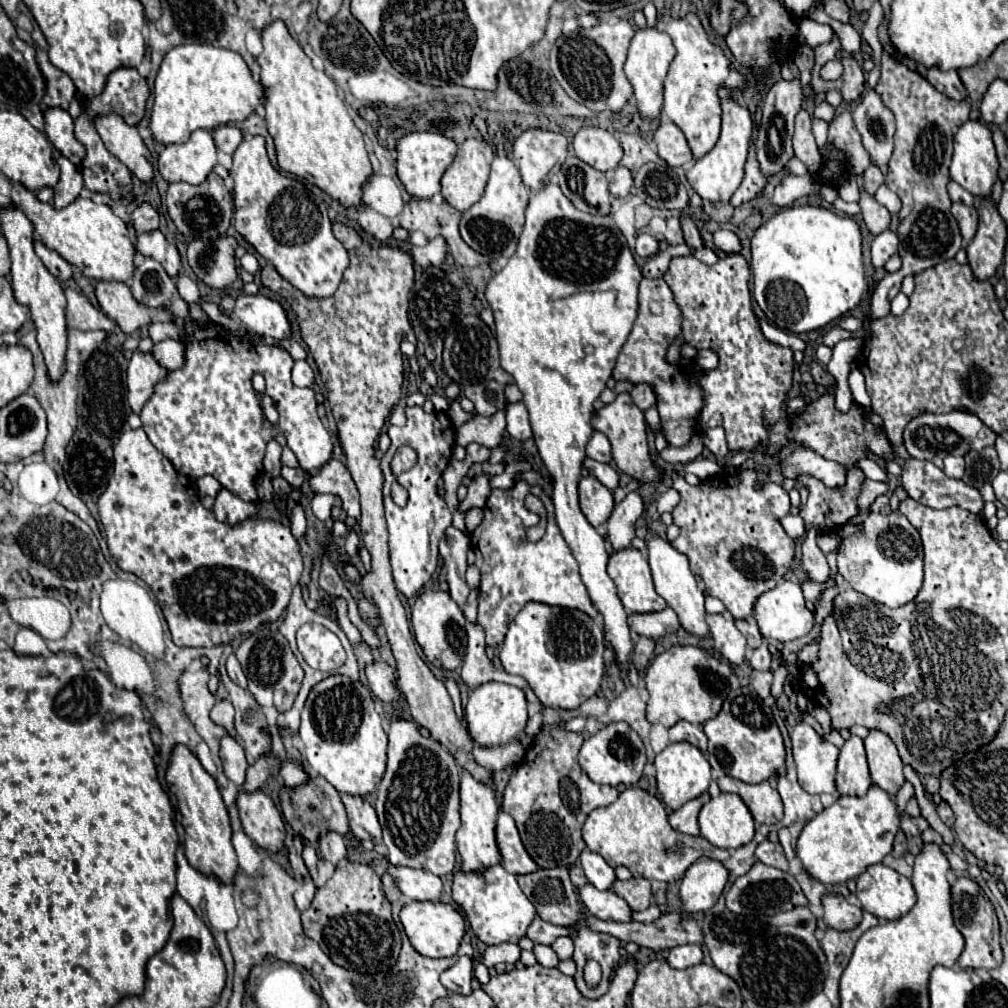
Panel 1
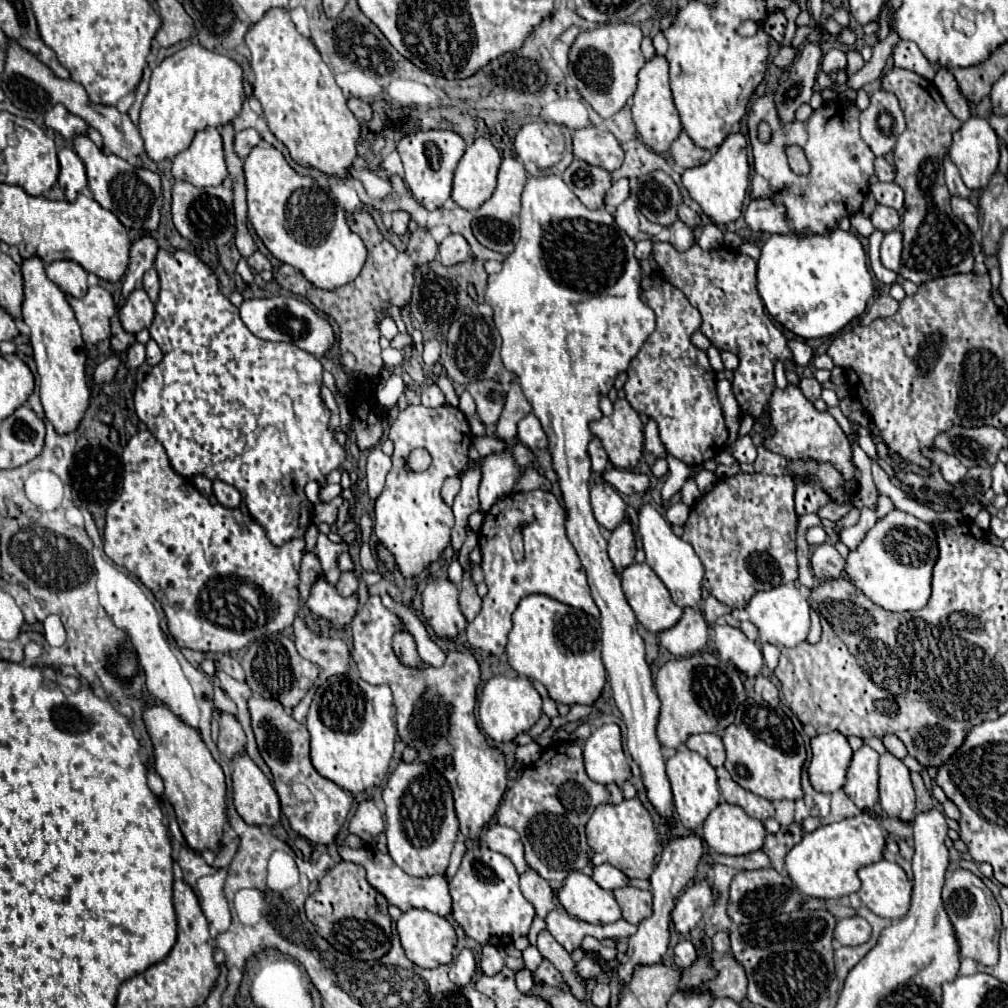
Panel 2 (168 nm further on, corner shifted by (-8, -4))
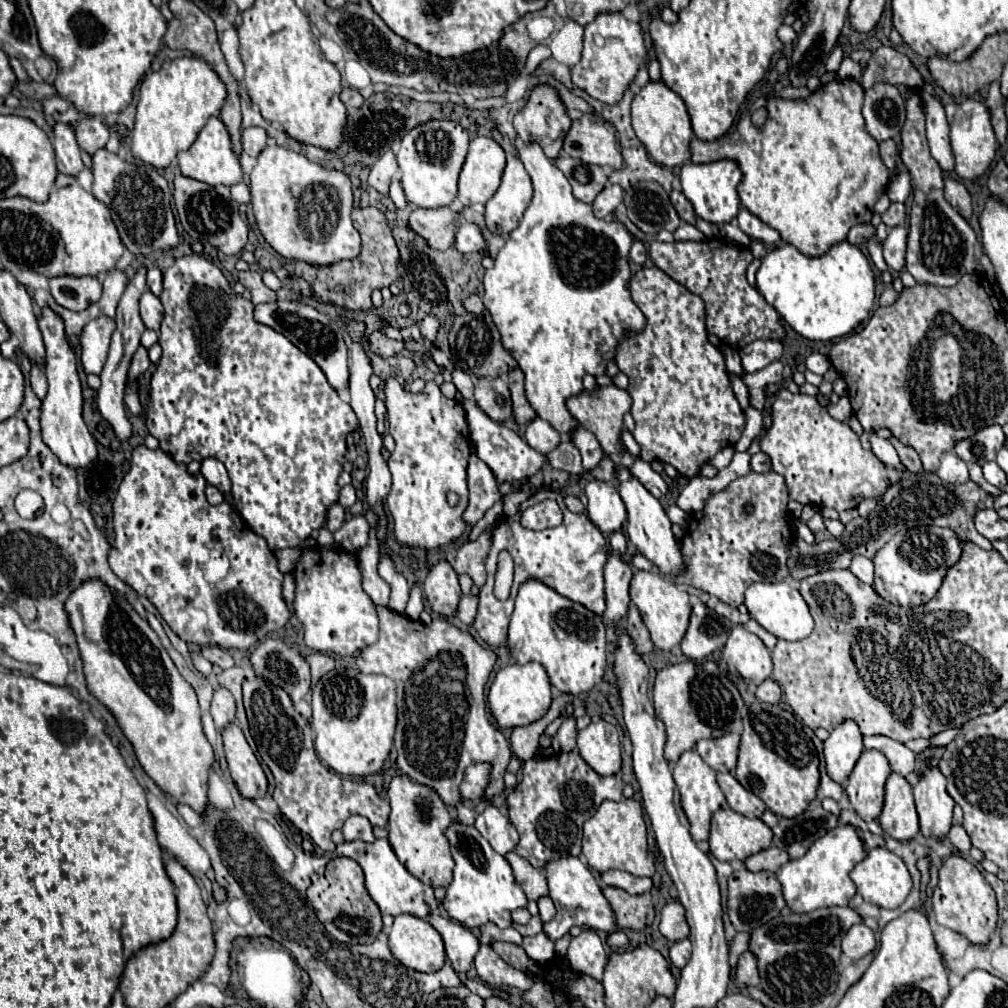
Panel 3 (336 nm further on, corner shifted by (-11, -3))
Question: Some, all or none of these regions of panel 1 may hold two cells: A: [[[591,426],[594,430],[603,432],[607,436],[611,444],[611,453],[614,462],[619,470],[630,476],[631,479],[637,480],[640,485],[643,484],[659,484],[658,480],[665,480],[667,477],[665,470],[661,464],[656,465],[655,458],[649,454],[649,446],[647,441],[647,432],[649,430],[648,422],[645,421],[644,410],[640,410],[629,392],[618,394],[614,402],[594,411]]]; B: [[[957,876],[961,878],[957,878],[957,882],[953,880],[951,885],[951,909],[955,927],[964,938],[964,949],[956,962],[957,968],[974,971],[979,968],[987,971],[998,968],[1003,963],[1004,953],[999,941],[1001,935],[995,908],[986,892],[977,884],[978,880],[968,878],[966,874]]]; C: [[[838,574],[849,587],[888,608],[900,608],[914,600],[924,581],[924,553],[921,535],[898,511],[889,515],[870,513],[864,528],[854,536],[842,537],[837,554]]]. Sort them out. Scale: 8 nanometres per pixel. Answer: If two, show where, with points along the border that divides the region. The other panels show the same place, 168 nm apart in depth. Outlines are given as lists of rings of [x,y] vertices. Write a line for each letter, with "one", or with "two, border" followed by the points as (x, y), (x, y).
A: one
B: one
C: one

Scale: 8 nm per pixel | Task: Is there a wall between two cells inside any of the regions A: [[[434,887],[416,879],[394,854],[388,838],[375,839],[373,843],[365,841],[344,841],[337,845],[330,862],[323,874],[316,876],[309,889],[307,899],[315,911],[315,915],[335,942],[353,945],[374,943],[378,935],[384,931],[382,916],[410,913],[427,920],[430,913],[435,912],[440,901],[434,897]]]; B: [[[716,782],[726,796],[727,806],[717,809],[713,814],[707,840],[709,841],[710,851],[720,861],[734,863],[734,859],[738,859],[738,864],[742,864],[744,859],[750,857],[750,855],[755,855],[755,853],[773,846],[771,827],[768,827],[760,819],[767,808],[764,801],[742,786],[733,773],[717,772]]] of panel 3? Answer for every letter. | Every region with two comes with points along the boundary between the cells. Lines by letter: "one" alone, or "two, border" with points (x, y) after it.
A: two, border (333, 855), (348, 856), (361, 868), (364, 875), (365, 888), (383, 915)
B: two, border (727, 806), (729, 805), (745, 816), (759, 818)

